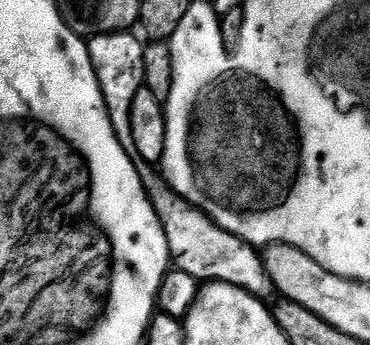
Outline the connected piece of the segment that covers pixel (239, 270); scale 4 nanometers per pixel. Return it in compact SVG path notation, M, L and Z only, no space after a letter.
M137 158L135 164L148 200L152 202L154 213L166 233L170 263L175 270L190 273L190 277L197 281L229 283L235 287L243 287L257 297L263 296L264 290L269 290L270 280L264 268L264 260L253 244L232 235L226 228L216 224L206 212L188 203L153 164L141 158Z

